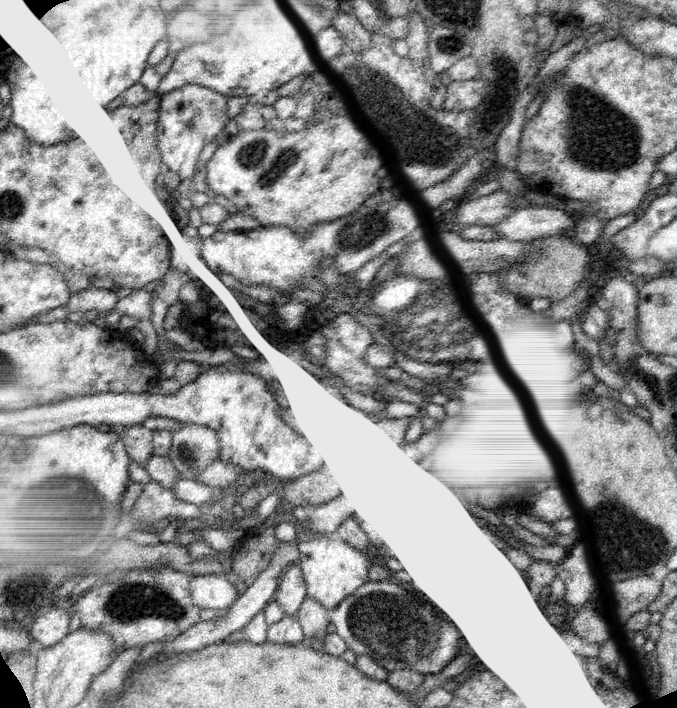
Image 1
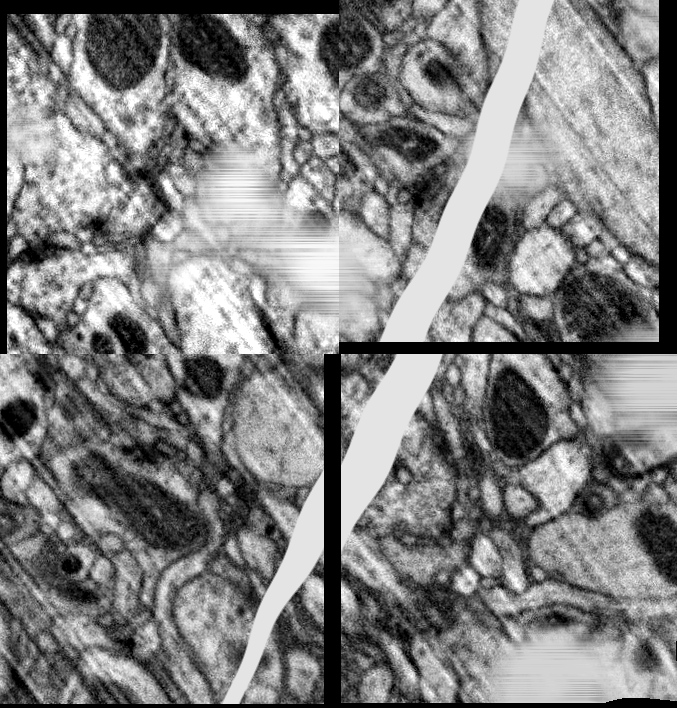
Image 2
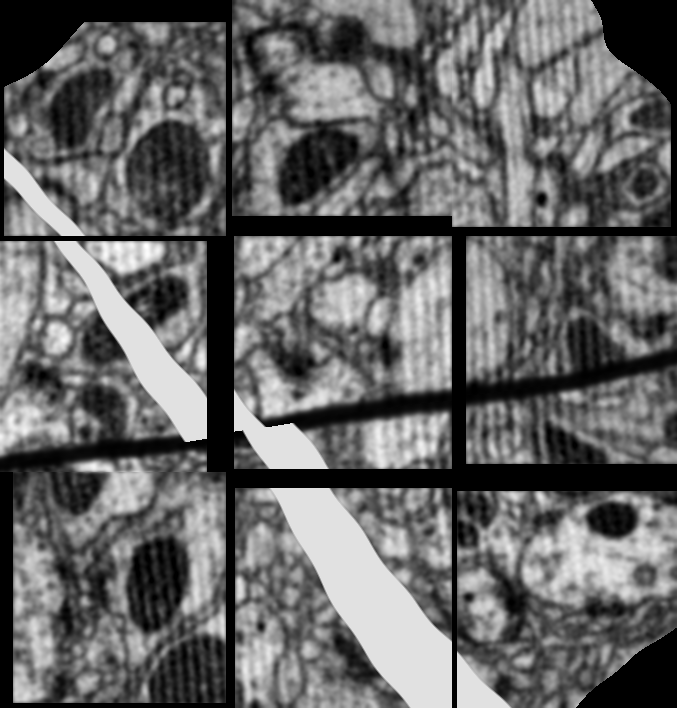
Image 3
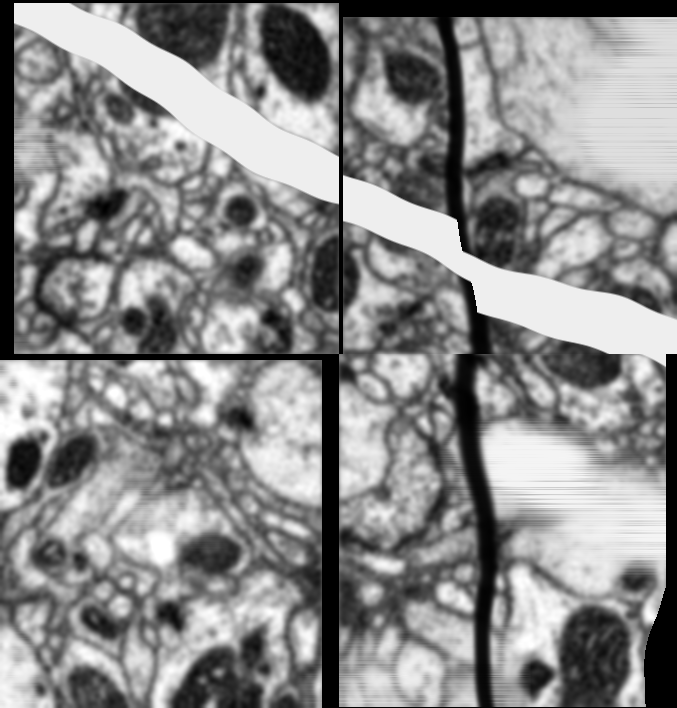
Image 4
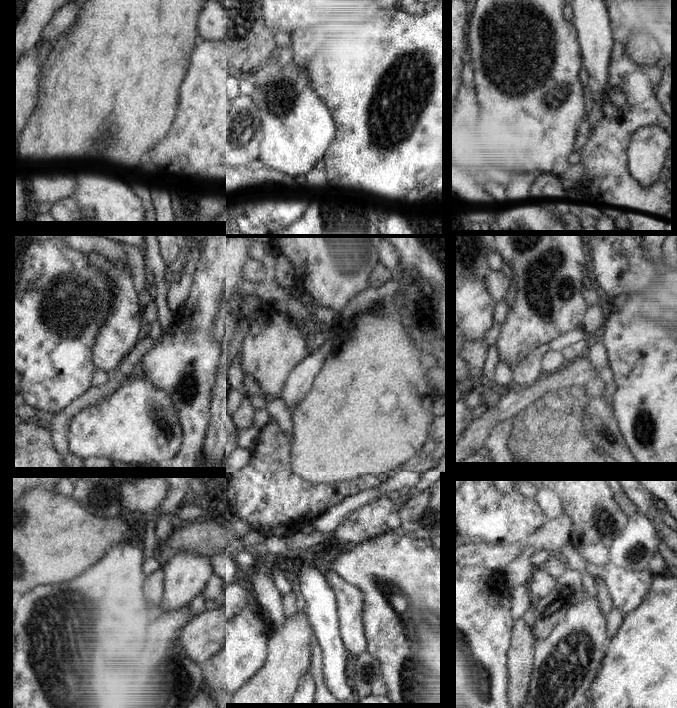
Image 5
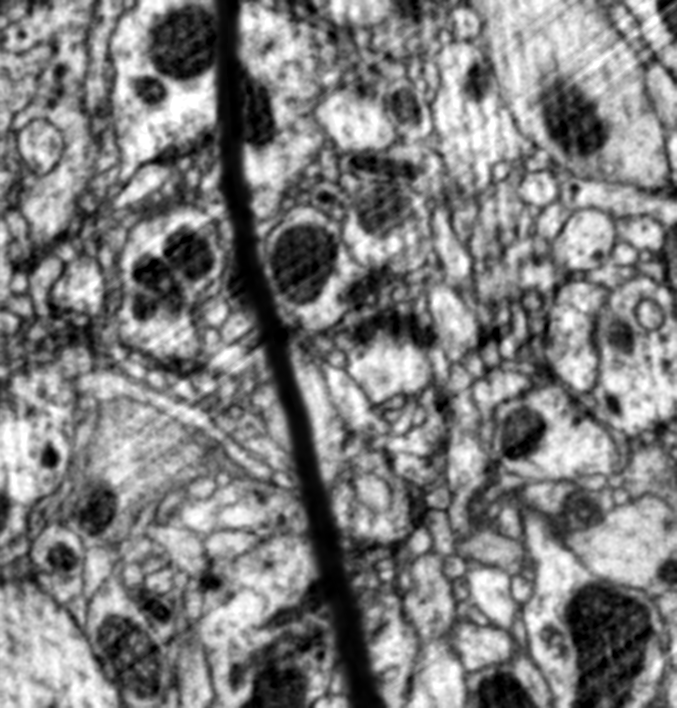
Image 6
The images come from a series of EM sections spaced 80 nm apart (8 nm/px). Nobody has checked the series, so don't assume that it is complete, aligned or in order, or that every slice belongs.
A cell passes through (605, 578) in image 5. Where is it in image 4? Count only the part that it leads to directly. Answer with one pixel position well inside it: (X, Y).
(32, 618)

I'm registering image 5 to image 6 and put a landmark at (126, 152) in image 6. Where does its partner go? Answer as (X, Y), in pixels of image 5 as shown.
(569, 162)

